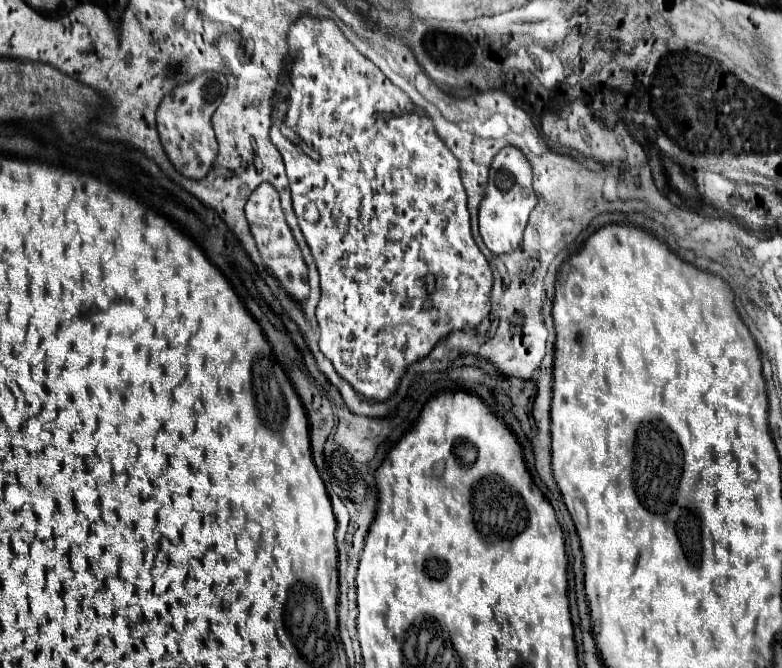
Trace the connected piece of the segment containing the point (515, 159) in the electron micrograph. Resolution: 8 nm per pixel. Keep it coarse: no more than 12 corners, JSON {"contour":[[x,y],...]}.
{"contour":[[516,147],[490,165],[480,233],[492,253],[522,243],[536,207],[532,167]]}

